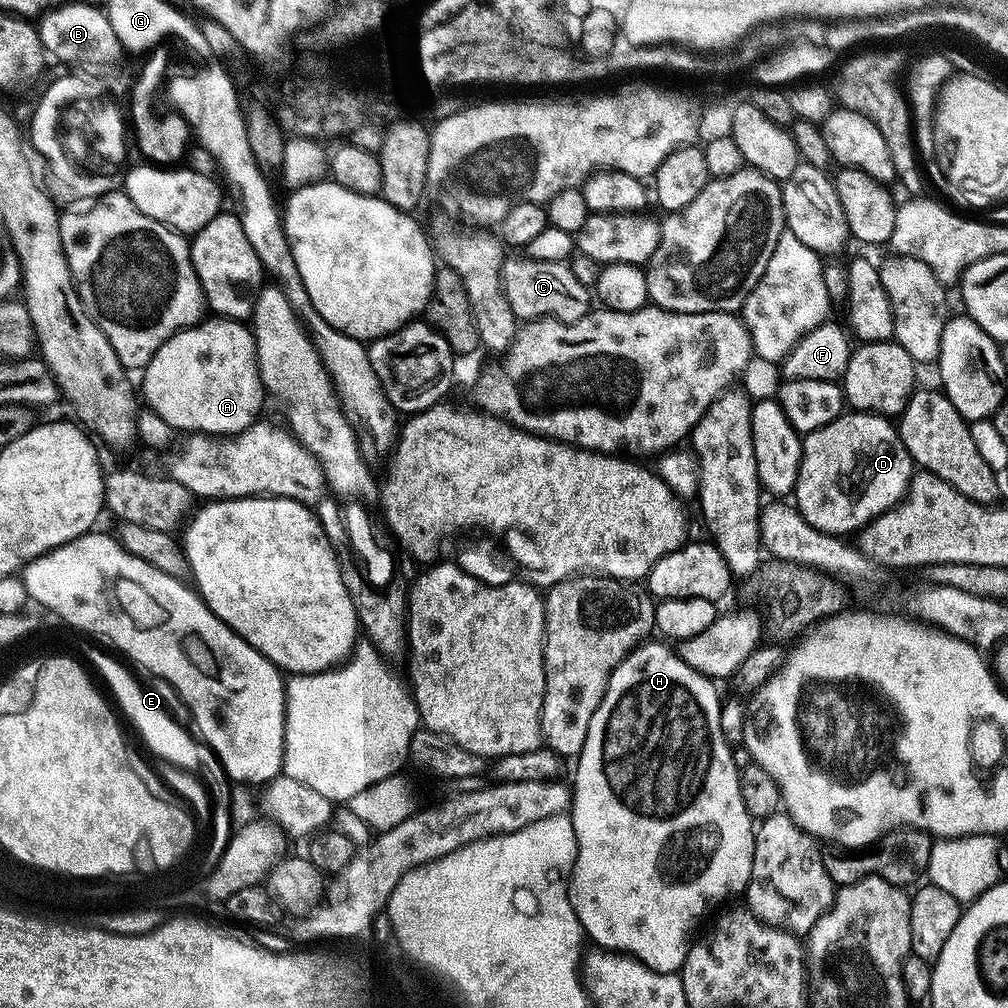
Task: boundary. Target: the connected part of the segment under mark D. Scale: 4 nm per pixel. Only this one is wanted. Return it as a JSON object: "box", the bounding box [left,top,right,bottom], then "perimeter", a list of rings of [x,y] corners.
{"box":[794,410,914,533],"perimeter":[[[852,410],[807,433],[802,443],[804,453],[794,489],[794,504],[802,519],[820,532],[855,533],[883,512],[896,507],[908,494],[908,484],[914,475],[914,461],[902,442],[897,425],[887,416]]]}

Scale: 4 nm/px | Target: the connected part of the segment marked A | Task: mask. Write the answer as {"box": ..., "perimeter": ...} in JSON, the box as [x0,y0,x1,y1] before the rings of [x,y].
{"box":[143,318,266,434],"perimeter":[[[208,318],[196,325],[195,328],[186,328],[183,332],[172,336],[154,354],[147,368],[143,369],[144,396],[148,399],[147,407],[160,415],[173,430],[184,431],[184,434],[235,434],[246,430],[251,424],[257,423],[260,412],[260,403],[266,400],[266,388],[260,382],[260,366],[256,362],[256,338],[251,327],[245,326],[241,321],[227,318]]]}

